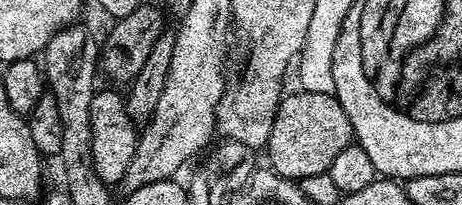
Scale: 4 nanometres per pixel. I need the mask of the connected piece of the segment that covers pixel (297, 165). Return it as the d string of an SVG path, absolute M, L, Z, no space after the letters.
M303 89L301 93L287 93L279 102L275 123L264 147L265 153L270 153L269 169L291 180L327 173L332 160L355 141L348 112L344 112L333 93L321 89Z

